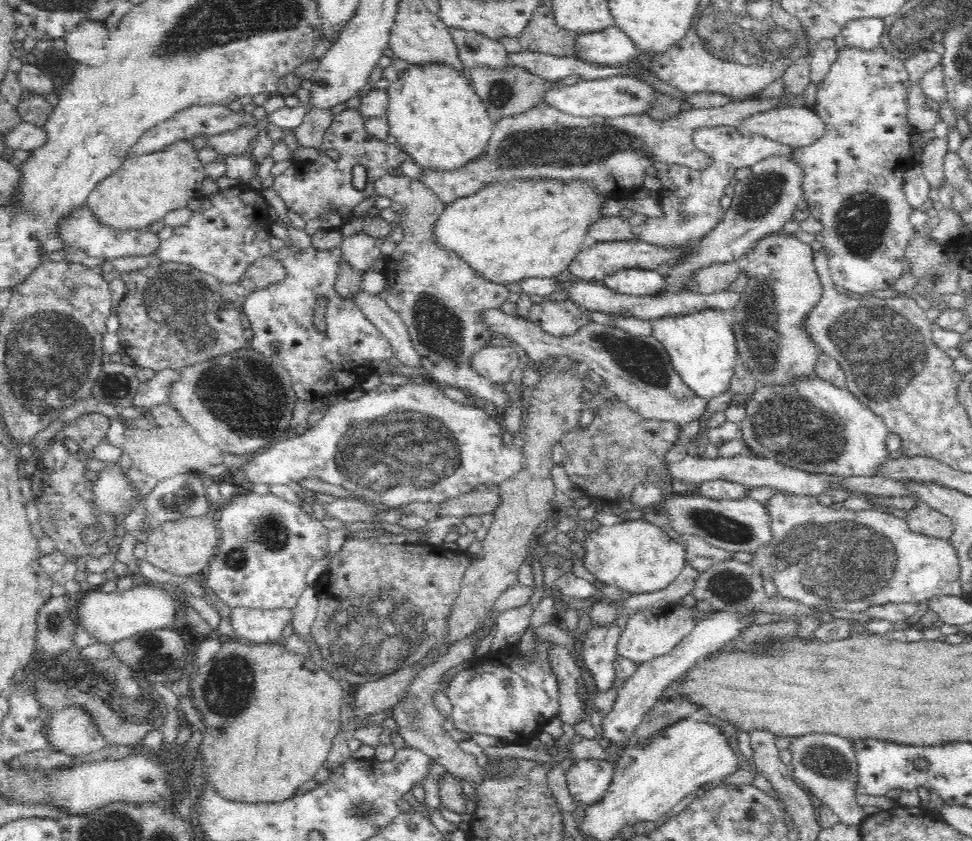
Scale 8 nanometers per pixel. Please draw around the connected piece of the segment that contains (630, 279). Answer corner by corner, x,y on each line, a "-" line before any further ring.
630,270
612,274
604,280
605,286
620,294
632,296
660,295
669,288
666,278
656,271

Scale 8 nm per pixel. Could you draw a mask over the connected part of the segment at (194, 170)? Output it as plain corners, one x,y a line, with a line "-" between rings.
178,142
174,146
168,146
163,152
144,154
142,157
127,157
120,170
100,182
96,190
90,194
87,201
87,208
94,221
104,229
114,231
114,233
124,233
126,231
148,231
154,222
164,221
164,217
172,210
188,206
190,200
202,197
199,187
202,186
204,178
207,178
205,167
198,160
192,142

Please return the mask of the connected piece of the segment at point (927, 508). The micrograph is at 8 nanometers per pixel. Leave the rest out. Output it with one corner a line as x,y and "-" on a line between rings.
918,500
914,508
906,511
904,517
907,527
915,533
951,538
953,522
936,507

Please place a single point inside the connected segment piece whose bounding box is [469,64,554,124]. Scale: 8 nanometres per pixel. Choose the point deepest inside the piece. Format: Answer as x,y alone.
515,91

